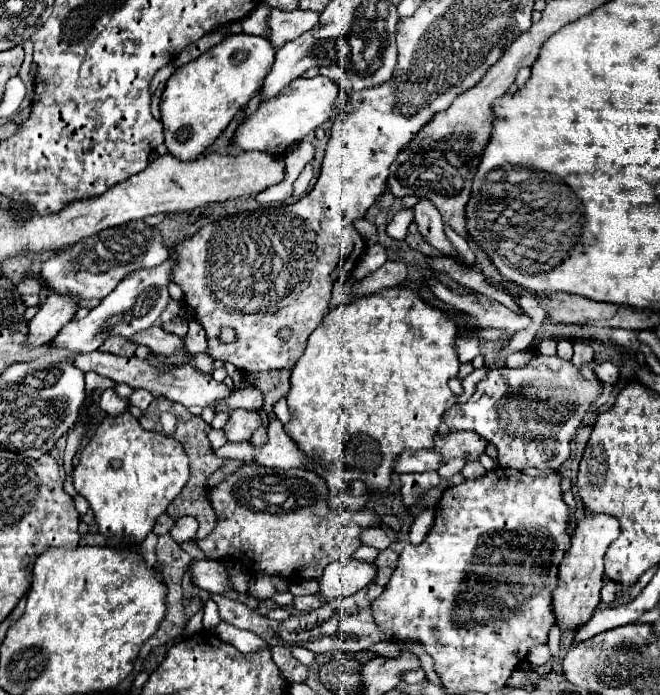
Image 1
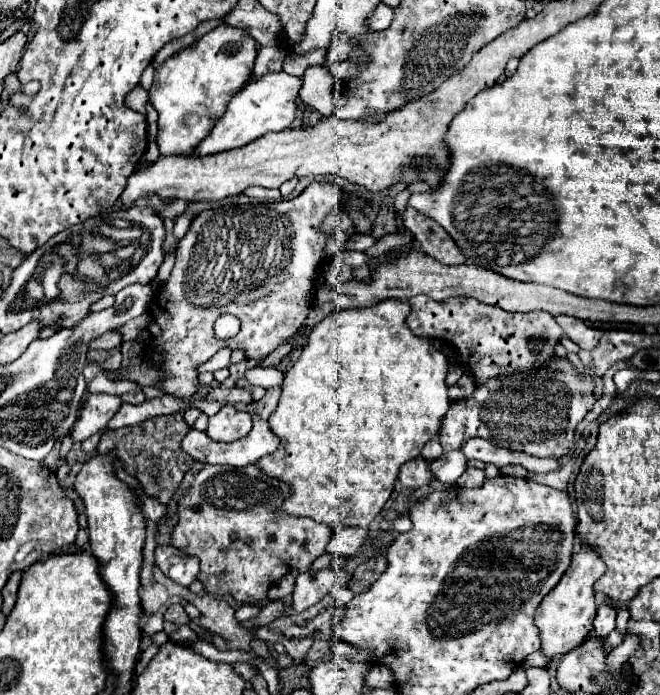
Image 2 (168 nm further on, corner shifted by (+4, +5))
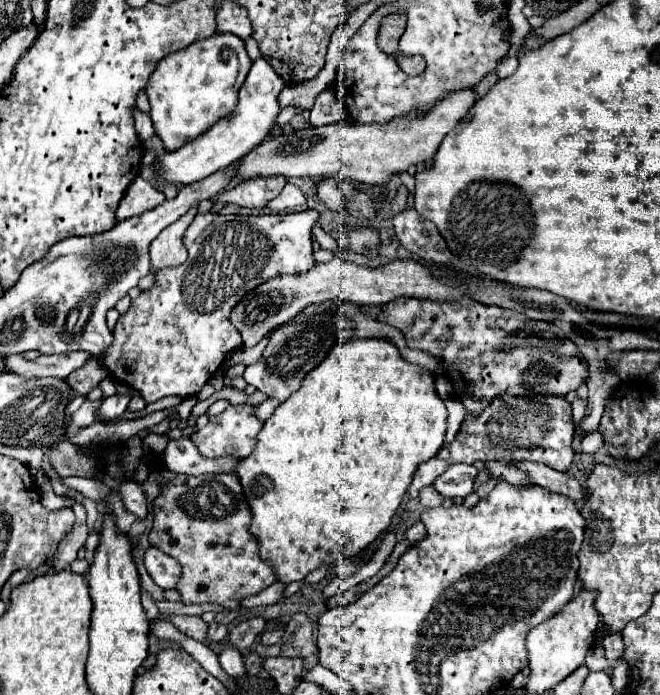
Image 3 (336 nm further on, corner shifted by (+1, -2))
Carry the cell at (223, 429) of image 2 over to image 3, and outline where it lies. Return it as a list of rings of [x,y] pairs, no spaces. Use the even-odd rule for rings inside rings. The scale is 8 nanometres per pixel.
[[[229,405],[221,415],[191,435],[191,441],[205,457],[247,457],[257,445],[257,433],[263,423],[253,415],[251,405]]]

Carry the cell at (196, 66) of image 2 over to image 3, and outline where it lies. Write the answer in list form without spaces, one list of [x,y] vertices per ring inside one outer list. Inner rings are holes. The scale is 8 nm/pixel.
[[[215,33],[203,41],[195,41],[187,49],[175,51],[161,59],[146,86],[151,103],[151,119],[155,133],[167,151],[175,151],[197,139],[213,123],[227,117],[235,105],[243,79],[253,61],[247,55],[243,39],[233,33]]]

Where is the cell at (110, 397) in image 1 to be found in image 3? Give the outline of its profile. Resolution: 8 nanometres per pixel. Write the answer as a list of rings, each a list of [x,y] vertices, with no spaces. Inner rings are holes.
[[[63,495],[65,499],[71,501],[71,509],[75,511],[75,527],[71,531],[69,537],[65,537],[61,543],[59,543],[59,549],[57,549],[57,555],[53,557],[51,565],[53,565],[53,571],[59,571],[59,569],[65,569],[73,559],[77,559],[77,551],[85,545],[85,539],[87,539],[87,525],[85,525],[85,517],[87,517],[87,511],[83,507],[83,503]]]

